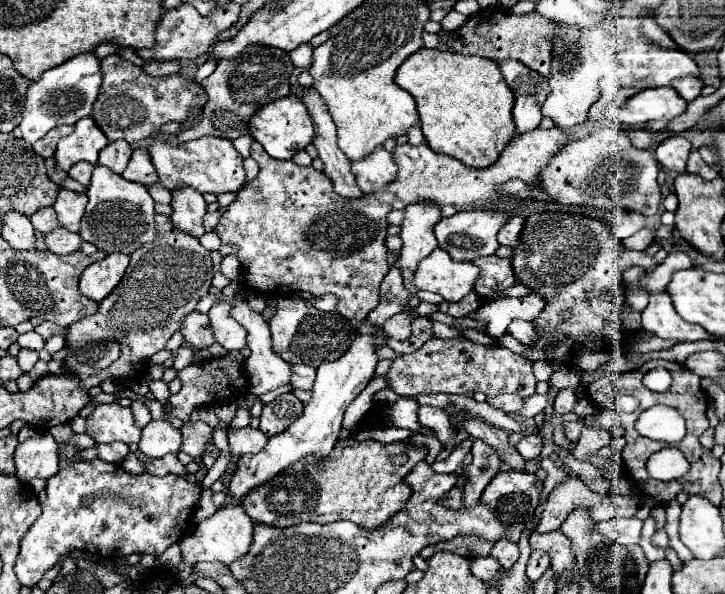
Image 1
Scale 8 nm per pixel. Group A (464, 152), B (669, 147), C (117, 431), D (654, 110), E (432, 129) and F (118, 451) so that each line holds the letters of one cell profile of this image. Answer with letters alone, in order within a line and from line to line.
A E
B
C
D
F

